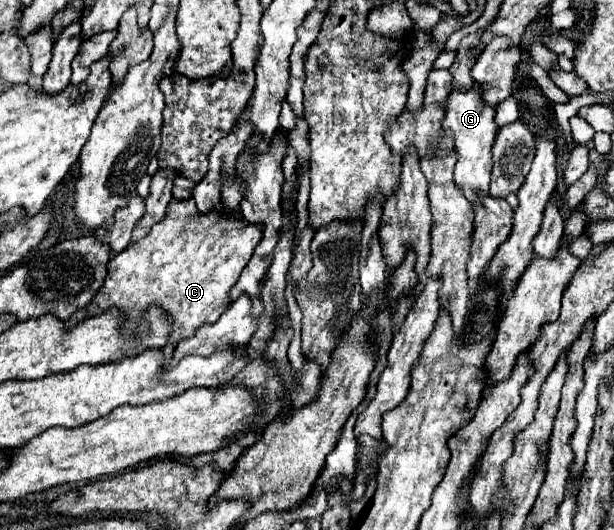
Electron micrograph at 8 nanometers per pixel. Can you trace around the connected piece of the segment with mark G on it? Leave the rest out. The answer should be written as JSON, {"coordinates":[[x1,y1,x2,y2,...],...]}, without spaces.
{"coordinates":[[473,86,469,92,455,92,445,102,445,118,443,118,443,130,451,130,455,136,455,152,457,152,457,164,455,164,455,184,463,192,463,196,471,202,471,206,481,206,481,194,489,192,489,180,491,180,491,146,495,142,495,108,487,106,477,86]]}

